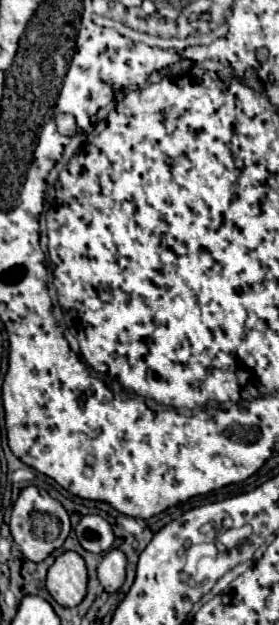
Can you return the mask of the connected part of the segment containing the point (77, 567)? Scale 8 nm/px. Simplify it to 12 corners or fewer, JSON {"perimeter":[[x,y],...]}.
{"perimeter":[[66,551],[48,569],[46,589],[58,605],[86,595],[84,559]]}

